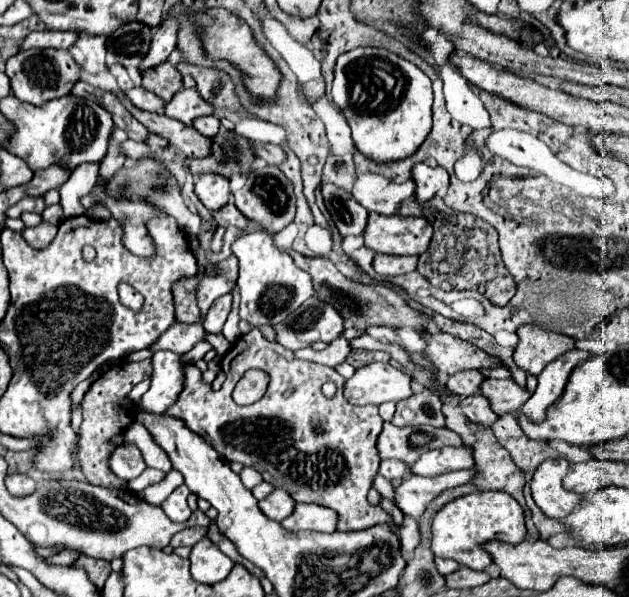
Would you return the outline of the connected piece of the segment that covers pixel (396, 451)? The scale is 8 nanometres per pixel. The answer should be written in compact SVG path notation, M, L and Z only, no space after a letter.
M384 422L384 428L378 436L378 456L382 460L396 458L408 466L412 466L420 454L442 448L442 446L458 446L462 438L448 428L434 426L404 426L398 428L390 422Z

